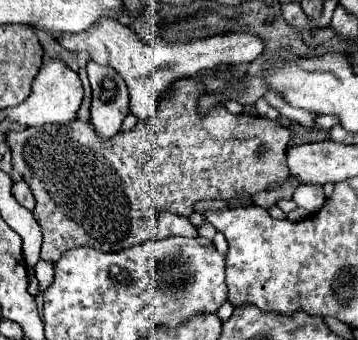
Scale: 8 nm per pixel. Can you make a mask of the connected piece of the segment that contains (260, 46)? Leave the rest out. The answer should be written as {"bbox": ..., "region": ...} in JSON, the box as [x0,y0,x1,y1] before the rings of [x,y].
{"bbox":[59,24,265,120],"region":[[[101,24],[101,28],[95,28],[93,32],[81,32],[77,36],[61,36],[59,42],[73,52],[89,52],[91,60],[103,66],[115,68],[127,82],[129,94],[131,94],[131,114],[135,114],[139,120],[149,120],[153,112],[157,110],[159,96],[165,88],[169,88],[179,78],[191,78],[195,72],[203,68],[217,68],[221,64],[249,64],[259,54],[263,54],[265,44],[255,34],[243,34],[233,32],[225,36],[213,36],[203,40],[193,40],[187,44],[181,42],[143,42],[131,28],[123,24]]]}

